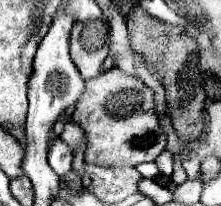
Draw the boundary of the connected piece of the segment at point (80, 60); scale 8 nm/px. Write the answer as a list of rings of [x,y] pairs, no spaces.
[[[72,28],[70,56],[84,80],[90,80],[102,72],[102,62],[106,54],[108,54],[108,48],[102,48],[102,52],[86,52],[86,48],[82,48],[82,32],[78,32],[78,28]]]

